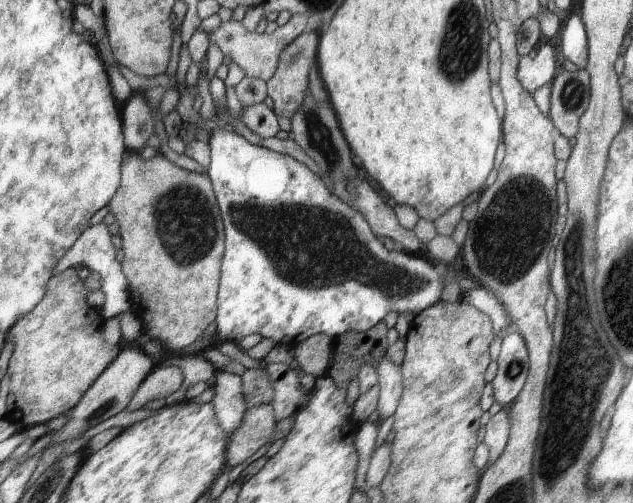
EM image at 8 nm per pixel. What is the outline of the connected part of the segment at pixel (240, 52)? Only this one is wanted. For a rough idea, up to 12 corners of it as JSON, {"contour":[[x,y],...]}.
{"contour":[[293,14],[272,34],[240,21],[210,32],[224,55],[247,76],[267,82],[282,50],[307,29]]}

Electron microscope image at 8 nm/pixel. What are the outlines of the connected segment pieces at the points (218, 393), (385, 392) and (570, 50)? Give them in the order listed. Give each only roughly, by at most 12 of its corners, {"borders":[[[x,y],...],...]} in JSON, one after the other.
{"borders":[[[218,369],[212,403],[222,428],[242,424],[241,377]],[[384,354],[377,368],[379,423],[402,396],[402,370]],[[578,14],[558,31],[557,50],[579,69],[589,63],[589,34]]]}

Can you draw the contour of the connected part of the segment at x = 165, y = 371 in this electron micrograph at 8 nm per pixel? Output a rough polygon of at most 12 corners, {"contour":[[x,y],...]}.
{"contour":[[160,365],[138,387],[125,411],[166,399],[182,386],[180,368]]}

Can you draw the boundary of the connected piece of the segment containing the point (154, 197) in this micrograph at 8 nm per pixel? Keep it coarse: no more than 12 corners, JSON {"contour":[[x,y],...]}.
{"contour":[[128,150],[107,204],[131,310],[169,354],[217,319],[208,174]]}

